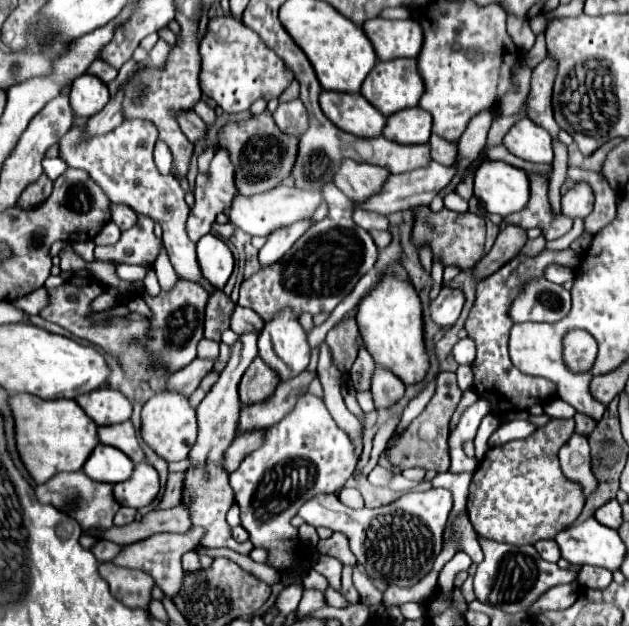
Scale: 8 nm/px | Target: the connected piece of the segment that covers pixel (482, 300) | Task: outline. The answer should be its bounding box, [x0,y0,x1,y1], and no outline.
[465,249,579,417]

